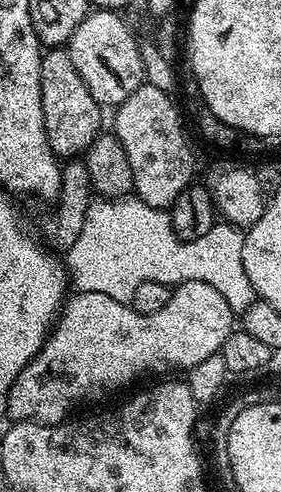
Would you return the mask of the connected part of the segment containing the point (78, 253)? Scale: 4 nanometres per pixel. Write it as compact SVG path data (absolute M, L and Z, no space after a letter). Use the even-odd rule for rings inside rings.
M97 198L89 205L86 222L78 240L68 249L68 271L71 273L71 284L80 292L107 294L119 303L129 304L135 290L143 282L154 280L162 286L178 286L188 280L198 280L213 286L226 299L227 306L234 314L240 314L251 306L255 293L247 278L247 270L243 270L244 235L228 222L217 222L203 238L181 240L173 229L173 218L168 211L147 206L147 202L136 198Z

